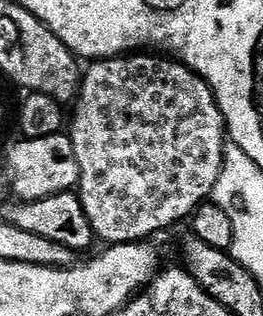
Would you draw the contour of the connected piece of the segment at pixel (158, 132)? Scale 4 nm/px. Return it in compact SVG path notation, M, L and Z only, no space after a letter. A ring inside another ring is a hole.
M132 52L118 58L101 58L86 67L79 84L79 96L74 103L75 119L70 119L69 133L73 140L73 152L77 152L79 165L79 184L77 193L85 208L85 216L89 216L89 224L93 228L96 239L103 244L116 242L142 242L154 239L154 234L175 226L179 221L190 219L202 202L214 195L215 185L223 171L223 152L229 145L227 121L223 118L221 108L215 99L211 86L200 74L194 74L189 67L170 56L156 56L151 52Z

